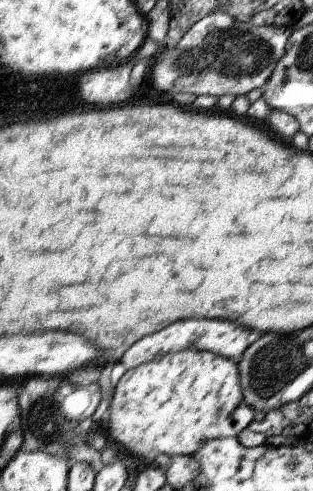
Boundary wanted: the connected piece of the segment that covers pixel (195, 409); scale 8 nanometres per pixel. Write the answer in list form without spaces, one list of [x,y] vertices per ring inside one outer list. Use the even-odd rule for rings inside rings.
[[[202,350],[169,353],[129,369],[116,384],[109,410],[110,419],[103,426],[106,436],[111,442],[121,444],[132,456],[142,458],[150,465],[155,464],[155,458],[160,454],[168,454],[169,457],[192,455],[204,442],[237,437],[241,430],[252,423],[256,414],[244,401],[237,363]]]

